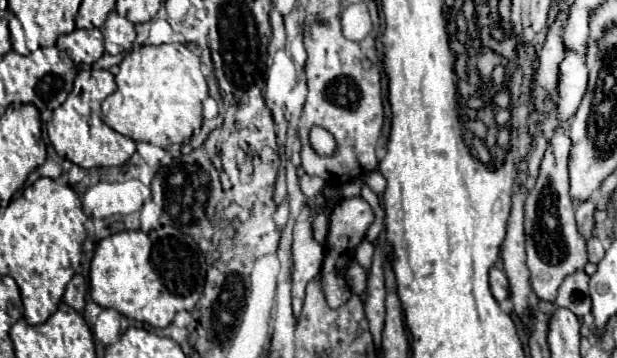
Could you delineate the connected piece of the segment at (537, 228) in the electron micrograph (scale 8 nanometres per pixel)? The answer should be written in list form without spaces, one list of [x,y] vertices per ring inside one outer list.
[[[561,124],[555,128],[553,138],[541,160],[539,176],[535,188],[525,198],[525,240],[527,240],[527,266],[531,270],[531,286],[535,294],[543,300],[555,302],[557,288],[561,280],[575,270],[581,270],[587,262],[585,240],[579,238],[575,224],[575,208],[569,200],[569,178],[567,178],[567,158],[569,158],[571,138],[567,128]]]

